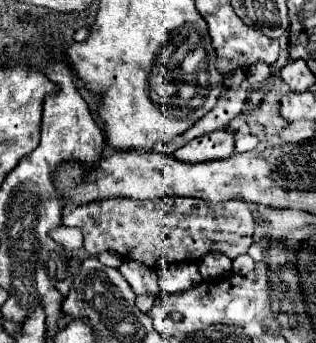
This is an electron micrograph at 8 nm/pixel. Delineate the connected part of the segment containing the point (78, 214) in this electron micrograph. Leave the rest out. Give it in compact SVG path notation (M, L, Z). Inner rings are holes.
M129 197L101 199L85 205L67 203L63 209L63 225L79 227L83 231L85 251L89 255L113 251L123 259L135 259L153 269L157 269L157 265L171 265L173 261L199 261L201 257L213 251L221 251L229 259L235 259L237 255L247 253L255 233L255 221L245 201L231 199L223 203L211 203L197 197L161 197L159 205L155 201L137 201Z

